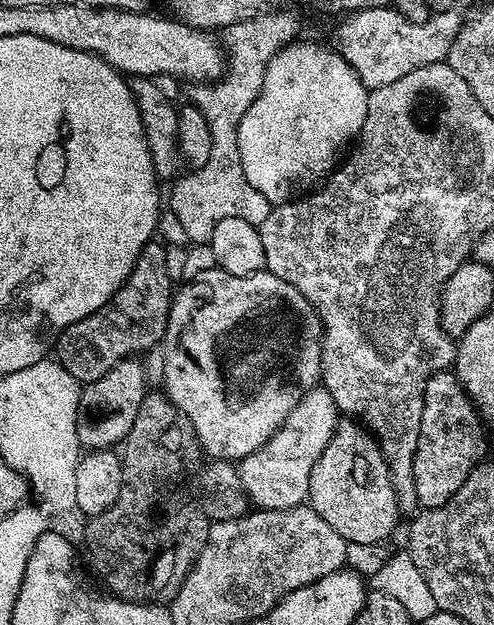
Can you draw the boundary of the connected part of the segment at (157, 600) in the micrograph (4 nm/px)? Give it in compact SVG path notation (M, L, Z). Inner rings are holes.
M163 394L145 395L142 406L138 406L138 418L130 426L119 453L122 466L122 490L118 502L104 510L102 514L91 517L84 528L84 544L88 547L88 564L100 575L111 595L121 600L132 600L136 604L167 605L178 594L188 571L194 566L202 546L206 546L208 525L210 523L203 511L192 508L172 508L176 496L168 481L172 478L172 468L184 468L192 456L192 448L197 447L196 431L190 426L190 418L169 402Z

